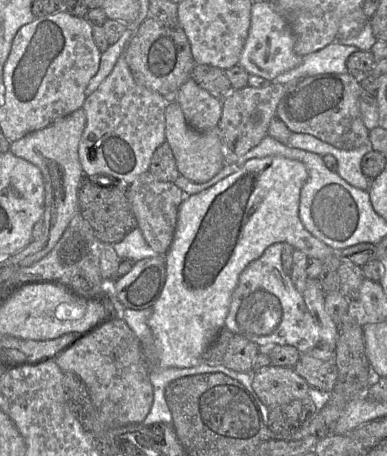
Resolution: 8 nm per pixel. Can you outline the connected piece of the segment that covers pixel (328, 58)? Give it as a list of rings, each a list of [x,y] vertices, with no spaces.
[[[334,41],[326,47],[303,57],[299,66],[280,74],[272,82],[286,84],[292,81],[300,82],[306,77],[319,74],[347,74],[347,59],[358,50],[355,46]]]

